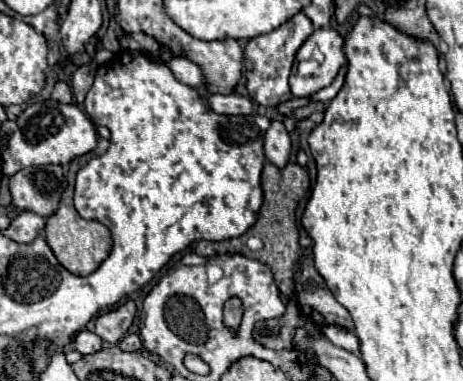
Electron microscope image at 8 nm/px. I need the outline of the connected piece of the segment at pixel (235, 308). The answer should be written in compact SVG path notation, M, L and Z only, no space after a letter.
M229 298L225 302L225 308L223 308L223 322L231 328L237 328L237 324L241 322L241 314L243 314L243 304L239 298Z

